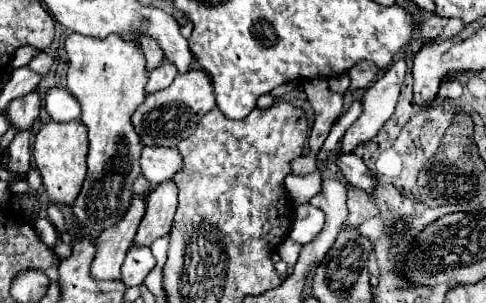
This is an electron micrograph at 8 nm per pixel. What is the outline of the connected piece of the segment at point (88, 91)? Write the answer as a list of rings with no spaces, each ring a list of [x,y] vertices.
[[[69,34],[65,40],[65,52],[69,56],[69,72],[67,72],[67,88],[75,96],[81,106],[81,122],[87,126],[89,132],[89,154],[87,154],[87,178],[77,200],[71,204],[73,216],[83,230],[91,234],[99,234],[105,228],[113,226],[123,218],[127,212],[133,192],[133,180],[141,174],[139,172],[139,136],[133,130],[131,116],[145,100],[145,84],[147,84],[147,70],[145,70],[145,56],[135,46],[135,42],[125,42],[119,36],[107,36],[105,40],[99,38],[85,38],[83,34]]]

